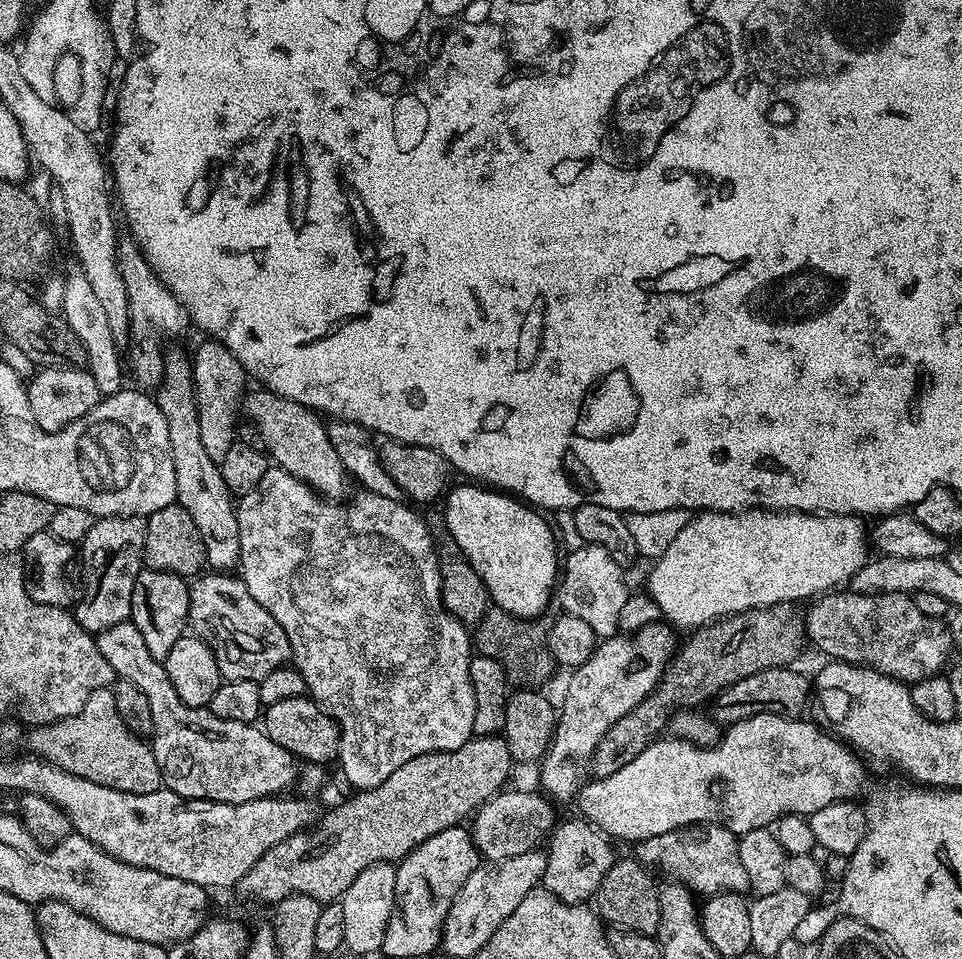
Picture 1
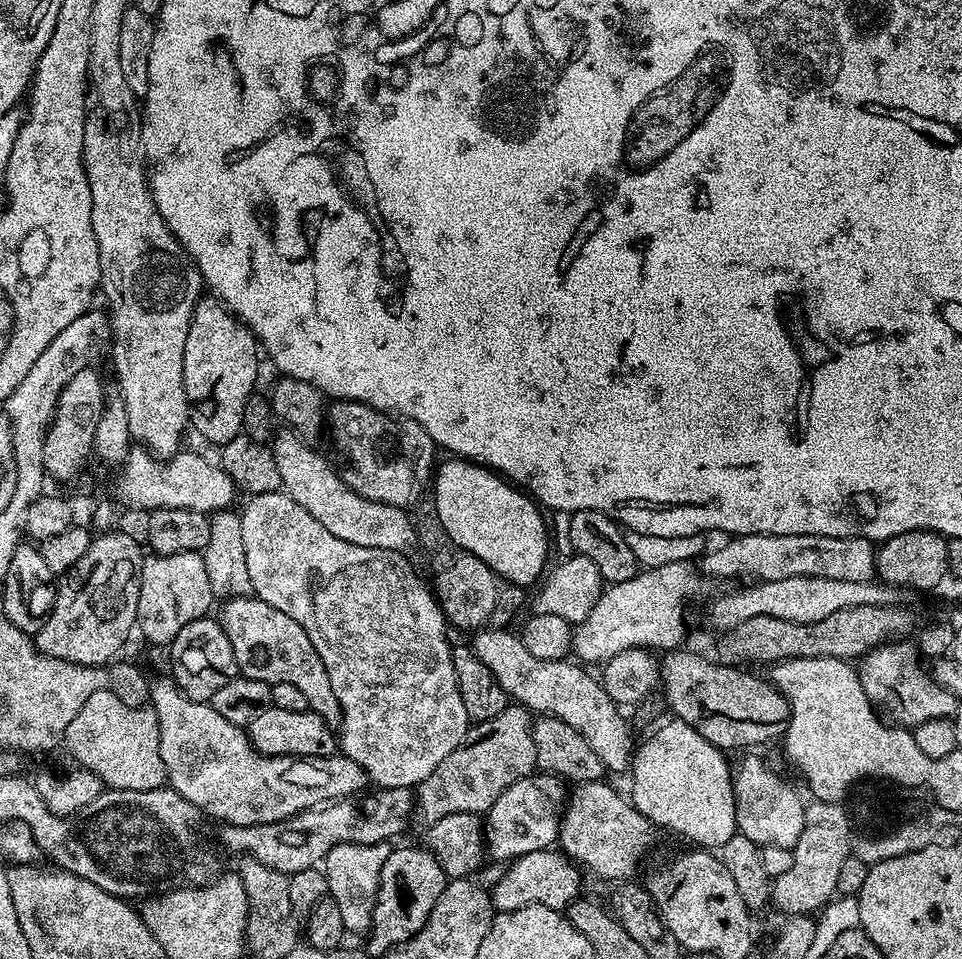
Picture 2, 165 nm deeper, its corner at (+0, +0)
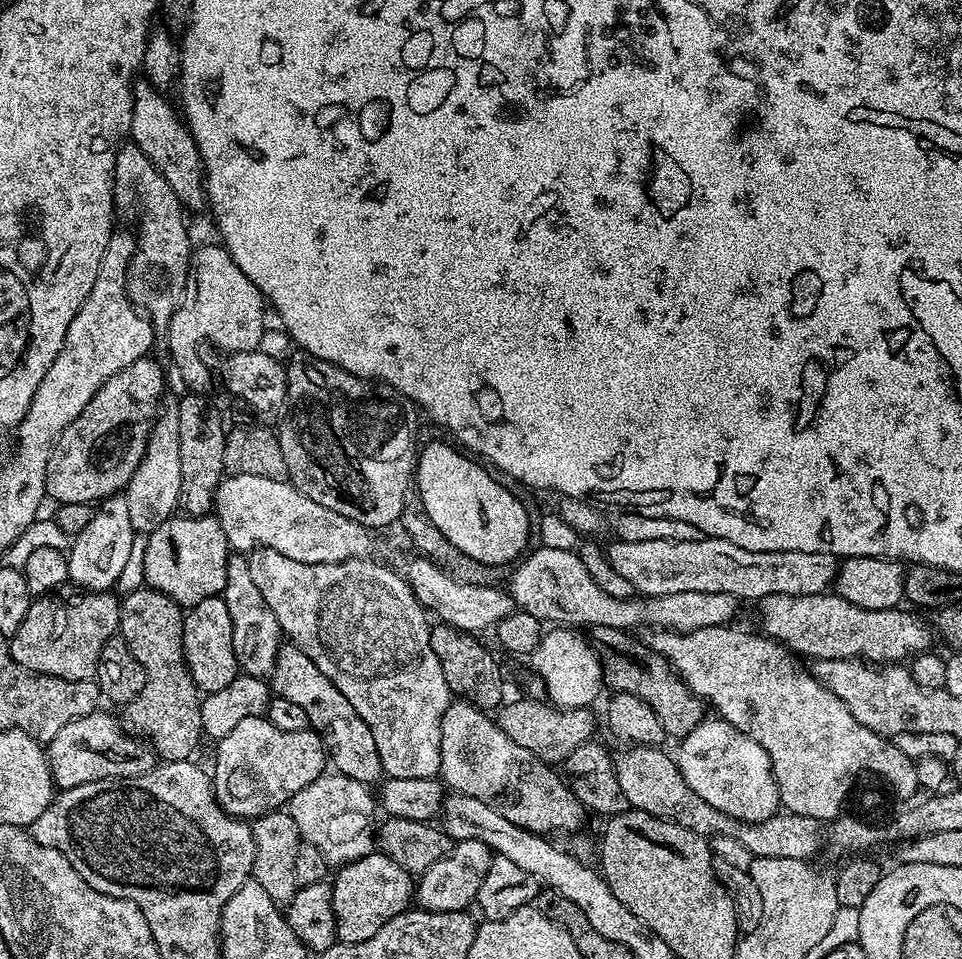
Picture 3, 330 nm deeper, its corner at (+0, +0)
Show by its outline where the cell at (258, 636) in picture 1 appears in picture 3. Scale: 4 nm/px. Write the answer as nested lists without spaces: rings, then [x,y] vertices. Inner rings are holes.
[[[285,643],[276,655],[270,688],[275,695],[295,702],[304,711],[309,729],[322,738],[324,750],[335,771],[369,786],[381,779],[384,767],[378,758],[378,746],[374,746],[370,726],[366,726],[366,722],[362,722],[362,714],[358,714],[358,710],[346,702],[346,694],[342,694],[342,690],[338,690],[338,686],[334,686],[334,682],[330,682],[330,678],[326,678],[326,674],[322,674],[322,670],[318,670],[310,658],[306,658],[297,644]]]

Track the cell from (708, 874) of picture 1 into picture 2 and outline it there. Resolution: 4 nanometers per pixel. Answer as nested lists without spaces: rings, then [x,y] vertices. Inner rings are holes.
[[[603,779],[581,783],[577,787],[580,789],[567,797],[560,818],[558,844],[564,855],[581,869],[589,868],[604,880],[624,882],[639,866],[644,851],[655,842],[658,829],[632,805],[627,795],[619,796],[604,783]]]

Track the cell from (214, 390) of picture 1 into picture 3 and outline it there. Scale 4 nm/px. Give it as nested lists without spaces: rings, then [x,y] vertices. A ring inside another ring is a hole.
[[[219,243],[204,244],[195,249],[188,260],[184,297],[170,318],[166,335],[172,360],[184,379],[185,389],[196,394],[212,384],[212,372],[204,365],[199,348],[204,343],[221,348],[225,354],[254,352],[264,340],[264,295],[238,270],[234,258]]]

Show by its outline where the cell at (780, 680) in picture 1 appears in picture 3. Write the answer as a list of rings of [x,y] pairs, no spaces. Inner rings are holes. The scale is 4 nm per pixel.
[[[608,626],[591,629],[590,643],[600,660],[603,683],[607,687],[609,684],[613,693],[636,695],[642,702],[646,702],[654,710],[668,738],[682,738],[690,734],[690,730],[694,730],[694,726],[705,719],[704,701],[692,695],[692,691],[680,681],[679,674],[674,671],[666,657],[652,651],[642,640],[634,640],[632,636],[627,631]]]

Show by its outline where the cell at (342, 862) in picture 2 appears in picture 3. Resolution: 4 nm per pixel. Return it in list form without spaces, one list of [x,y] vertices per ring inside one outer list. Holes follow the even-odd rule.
[[[325,770],[310,786],[291,796],[286,811],[297,823],[303,843],[318,846],[329,865],[347,866],[374,850],[372,815],[378,812],[378,804],[368,792],[369,785],[346,778],[341,772]]]

